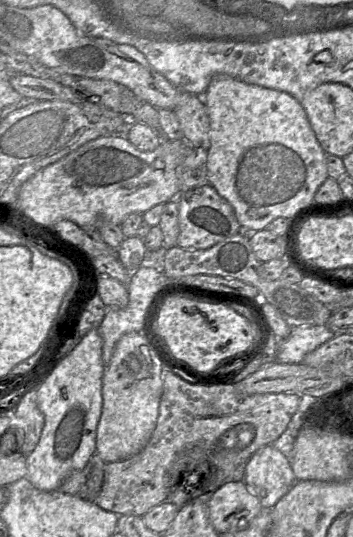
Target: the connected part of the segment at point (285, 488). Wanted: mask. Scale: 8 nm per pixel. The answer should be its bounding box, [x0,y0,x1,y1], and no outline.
[243,445,298,508]

